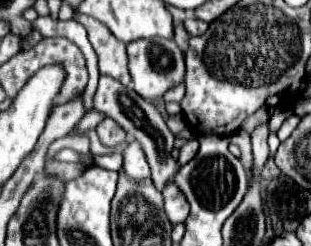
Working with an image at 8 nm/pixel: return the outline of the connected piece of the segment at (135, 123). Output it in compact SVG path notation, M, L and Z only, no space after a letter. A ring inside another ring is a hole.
M99 77L99 87L97 87L97 93L93 97L93 109L103 113L105 117L113 119L117 125L121 125L127 131L127 135L131 139L135 139L141 145L141 149L147 157L147 163L151 165L151 179L153 179L155 187L161 191L165 187L165 183L177 173L179 165L171 157L173 133L165 125L165 121L163 121L161 113L155 109L155 105L145 101L143 97L139 97L133 89L121 85L113 77Z

